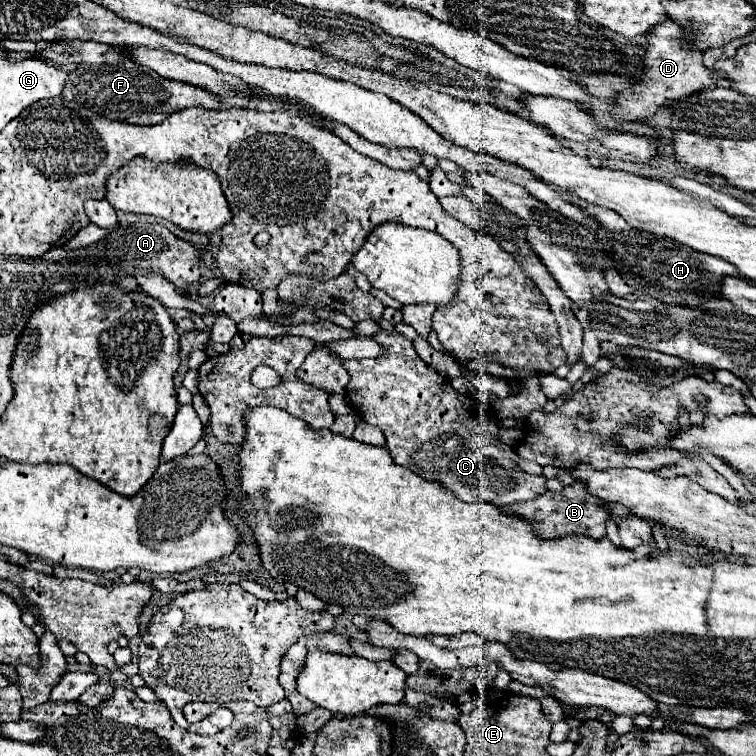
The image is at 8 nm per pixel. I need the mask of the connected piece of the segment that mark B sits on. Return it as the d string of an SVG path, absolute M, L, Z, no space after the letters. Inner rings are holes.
M575 481L571 487L565 487L559 493L545 491L541 497L535 497L525 503L515 503L513 507L505 507L505 513L517 513L525 519L529 519L535 527L535 531L541 537L563 537L567 533L577 533L577 535L591 535L595 539L601 539L605 535L605 519L607 511L601 505L601 501L585 491L581 487L581 481Z

